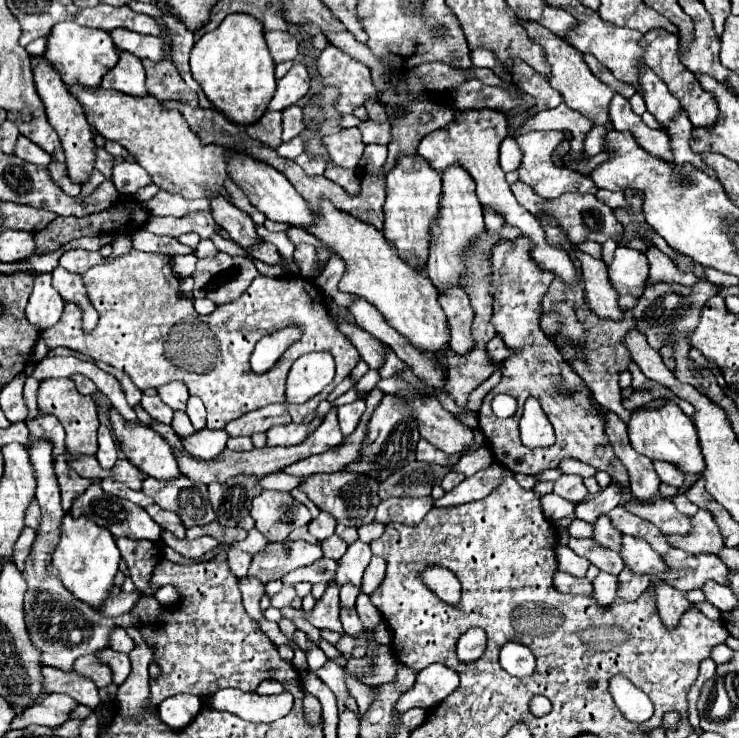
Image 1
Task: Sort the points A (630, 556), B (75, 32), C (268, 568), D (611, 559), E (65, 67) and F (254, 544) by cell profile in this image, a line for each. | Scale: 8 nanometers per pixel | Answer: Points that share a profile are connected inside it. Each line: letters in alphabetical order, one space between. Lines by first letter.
A
B E
C
D
F

